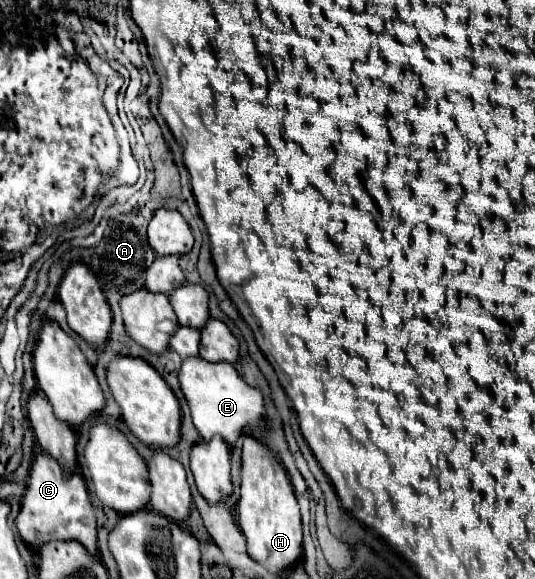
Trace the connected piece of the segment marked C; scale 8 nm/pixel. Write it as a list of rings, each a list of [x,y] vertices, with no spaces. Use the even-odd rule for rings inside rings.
[[[38,453],[34,459],[22,507],[16,517],[16,527],[22,539],[34,549],[48,541],[78,541],[88,553],[92,553],[94,557],[98,555],[96,515],[82,477],[76,473],[66,475],[62,467],[46,453]]]

